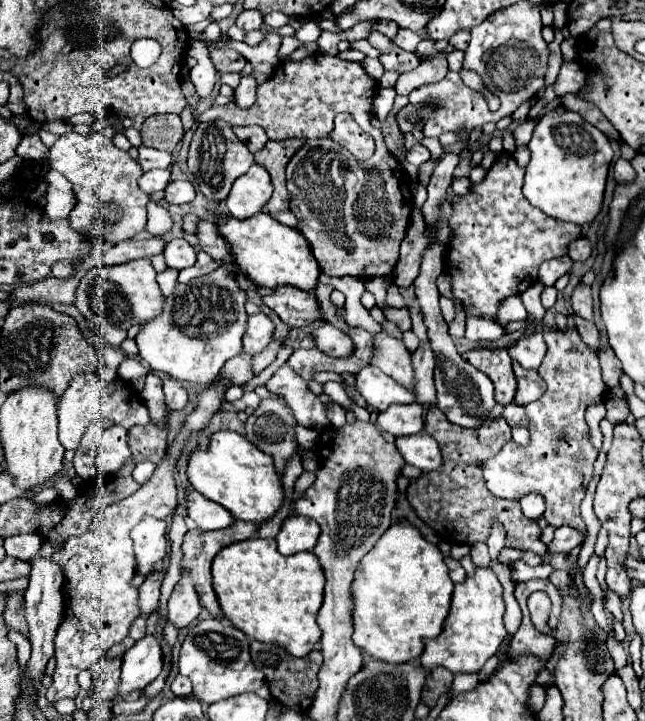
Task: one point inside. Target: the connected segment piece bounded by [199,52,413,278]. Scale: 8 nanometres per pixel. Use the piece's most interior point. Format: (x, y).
(354, 215)

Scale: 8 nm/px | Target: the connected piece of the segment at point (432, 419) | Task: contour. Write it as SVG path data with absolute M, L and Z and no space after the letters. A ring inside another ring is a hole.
M435 406L425 416L425 430L439 442L443 454L443 466L433 472L425 472L421 478L411 480L407 488L407 498L417 512L417 516L431 526L437 536L455 542L473 546L473 542L485 542L491 530L491 522L499 520L505 530L505 546L515 546L521 550L531 550L539 556L549 554L549 548L541 542L541 528L535 520L523 516L519 500L503 500L493 496L485 488L485 480L481 474L481 464L487 458L493 458L507 440L511 440L511 428L507 422L499 417L497 422L487 424L483 422L479 428L461 428L451 424ZM435 504L435 506L429 506Z

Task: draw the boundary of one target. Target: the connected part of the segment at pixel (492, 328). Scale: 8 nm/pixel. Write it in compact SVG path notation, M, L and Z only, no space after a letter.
M467 316L467 332L465 338L471 342L495 342L503 336L503 328L499 324L493 324L493 320L477 320L477 316Z

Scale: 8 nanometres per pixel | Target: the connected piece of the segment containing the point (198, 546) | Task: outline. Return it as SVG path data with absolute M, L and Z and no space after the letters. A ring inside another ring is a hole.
M235 520L233 528L225 528L221 532L201 532L201 530L191 530L185 534L185 540L183 540L183 560L181 560L181 570L187 570L193 584L195 584L195 590L197 590L197 596L201 600L201 604L209 610L209 614L215 618L215 620L221 620L223 612L219 608L219 602L217 602L217 594L213 590L213 578L211 578L211 562L215 558L215 554L229 546L229 544L235 544L235 542L241 542L241 540L249 540L255 536L255 530L257 530L257 524L249 524L249 522L239 522Z

